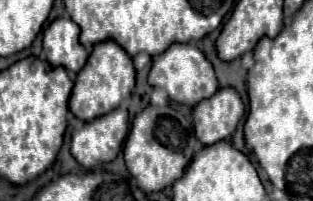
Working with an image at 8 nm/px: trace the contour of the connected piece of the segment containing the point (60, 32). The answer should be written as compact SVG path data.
M58 17L52 21L46 27L42 41L48 63L78 73L88 59L88 51L78 41L78 35L80 27L70 17Z

